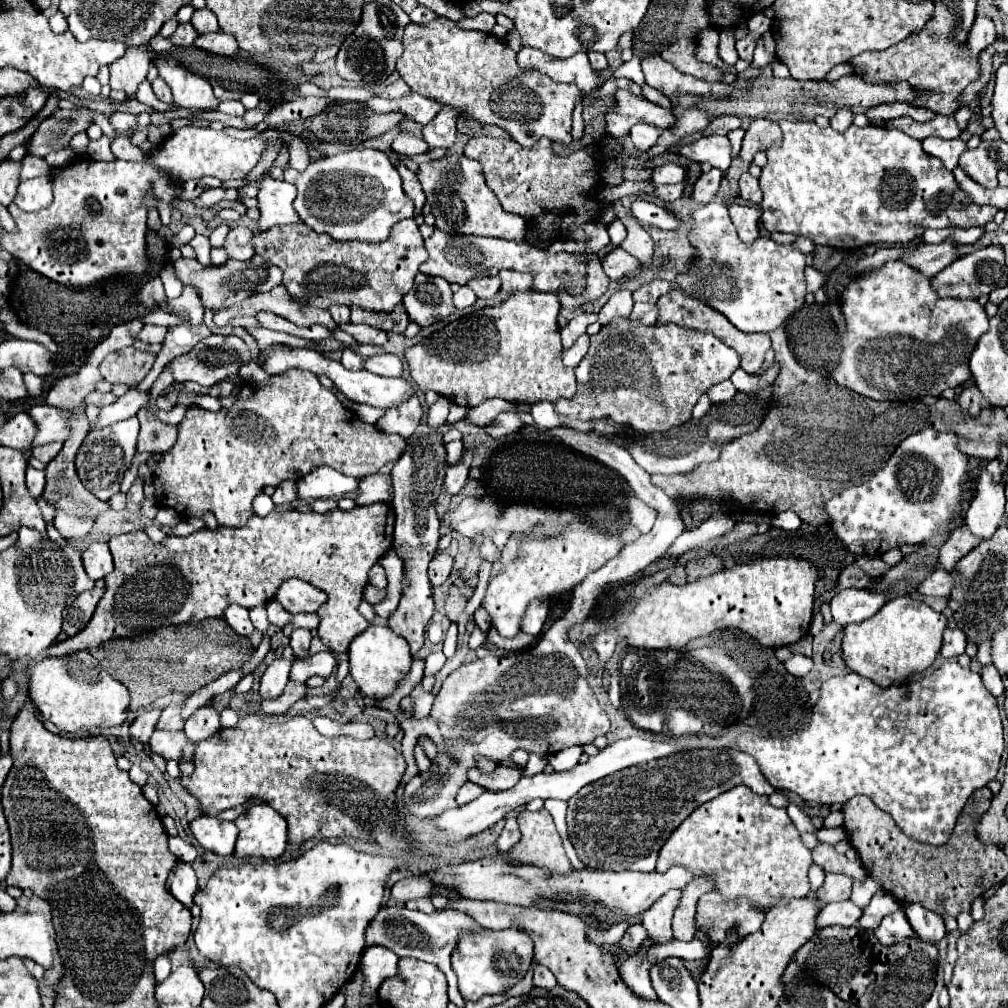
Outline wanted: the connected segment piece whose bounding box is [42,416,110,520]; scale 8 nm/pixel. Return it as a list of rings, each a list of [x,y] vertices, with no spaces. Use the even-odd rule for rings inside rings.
[[[78,416],[74,418],[74,426],[72,426],[72,434],[70,438],[64,442],[64,448],[60,450],[60,454],[46,466],[46,486],[44,486],[44,492],[42,492],[42,498],[52,504],[56,510],[62,510],[62,512],[68,512],[76,518],[100,518],[100,514],[108,512],[110,510],[110,504],[108,502],[102,502],[98,500],[90,490],[84,488],[84,484],[80,482],[78,474],[76,474],[76,468],[74,468],[74,456],[82,444],[82,440],[86,438],[86,434],[90,432],[90,422],[86,416]]]

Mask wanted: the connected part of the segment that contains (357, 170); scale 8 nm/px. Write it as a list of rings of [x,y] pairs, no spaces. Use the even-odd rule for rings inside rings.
[[[350,150],[318,158],[318,162],[310,162],[308,170],[302,174],[294,168],[284,170],[284,180],[294,184],[298,190],[294,210],[300,220],[312,230],[330,234],[334,240],[382,242],[390,236],[396,222],[414,218],[414,202],[404,194],[402,178],[396,166],[380,150]],[[330,202],[338,202],[338,206],[330,210],[332,214],[318,214],[320,210],[326,210]]]

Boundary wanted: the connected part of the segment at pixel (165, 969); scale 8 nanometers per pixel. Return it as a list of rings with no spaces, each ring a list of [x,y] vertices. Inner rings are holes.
[[[166,952],[166,954],[162,954],[162,956],[158,956],[158,958],[156,958],[156,980],[158,980],[158,982],[166,980],[166,978],[170,976],[170,972],[172,972],[170,954]]]

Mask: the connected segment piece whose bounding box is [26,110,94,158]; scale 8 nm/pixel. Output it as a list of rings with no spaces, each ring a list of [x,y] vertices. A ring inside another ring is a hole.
[[[56,110],[52,116],[48,116],[44,122],[40,122],[40,126],[36,128],[36,132],[32,134],[32,138],[28,142],[30,148],[26,154],[44,158],[52,150],[66,148],[74,134],[86,132],[92,124],[94,124],[94,120],[86,112]]]

